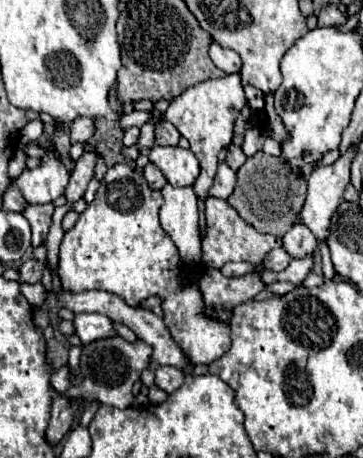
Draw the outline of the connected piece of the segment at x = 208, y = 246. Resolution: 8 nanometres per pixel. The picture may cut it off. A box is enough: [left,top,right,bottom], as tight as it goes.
[201,198,281,268]

